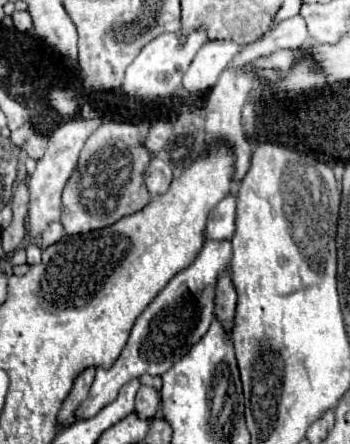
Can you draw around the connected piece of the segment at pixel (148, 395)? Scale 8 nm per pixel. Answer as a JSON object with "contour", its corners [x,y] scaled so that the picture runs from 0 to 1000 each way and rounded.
{"contour":[[[406,869],[394,878],[394,892],[389,892],[389,919],[383,919],[383,928],[406,946],[429,946],[429,941],[440,941],[446,923],[451,923],[451,910],[457,910],[457,892],[446,887],[446,878],[429,874],[429,869]]]}

